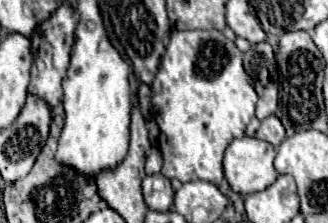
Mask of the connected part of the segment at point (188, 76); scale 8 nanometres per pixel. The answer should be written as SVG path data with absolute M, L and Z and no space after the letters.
M172 30L166 52L160 60L154 82L150 84L152 92L152 116L160 128L158 146L164 158L162 174L166 178L176 178L180 182L190 180L208 180L220 184L222 174L222 156L226 146L234 138L242 138L248 122L254 118L254 108L258 94L248 82L248 74L242 68L242 52L232 40L228 40L220 30Z

